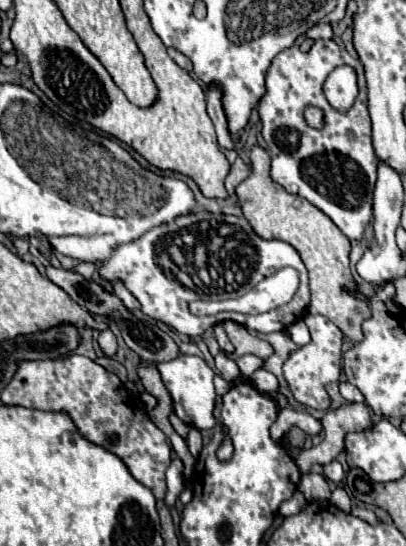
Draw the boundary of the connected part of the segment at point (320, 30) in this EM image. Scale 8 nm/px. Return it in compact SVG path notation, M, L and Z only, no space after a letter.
M319 23L319 25L311 27L305 35L307 35L309 39L313 39L313 41L317 41L317 39L333 39L331 25L327 25L327 23Z

